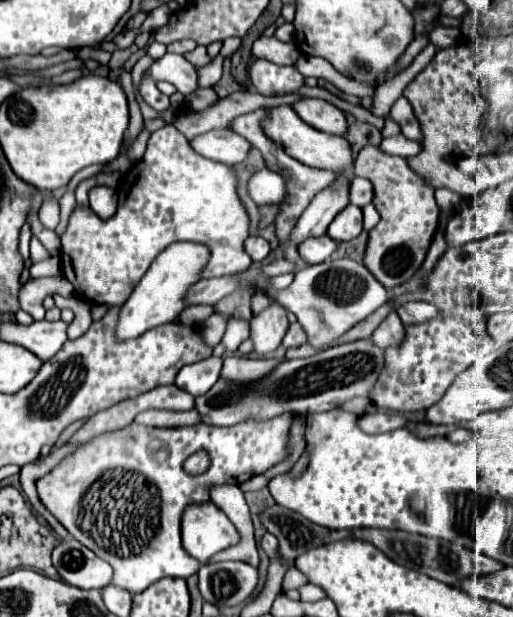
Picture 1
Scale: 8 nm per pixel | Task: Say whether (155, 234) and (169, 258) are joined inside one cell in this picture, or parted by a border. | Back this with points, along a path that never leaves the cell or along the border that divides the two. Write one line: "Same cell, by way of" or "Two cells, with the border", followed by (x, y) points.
Two cells, with the border (146, 273), (150, 265), (153, 264), (154, 259), (161, 253), (161, 250), (167, 249), (170, 245), (177, 244), (180, 241), (192, 242)

